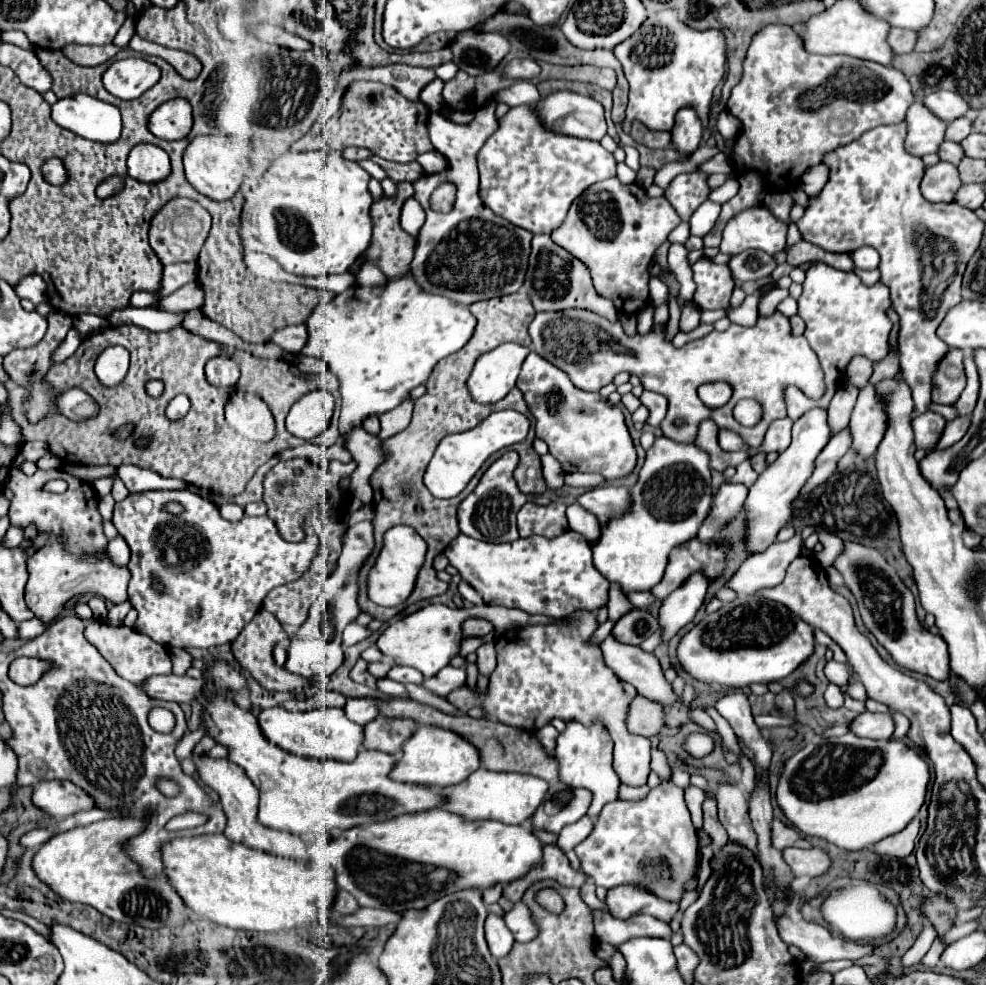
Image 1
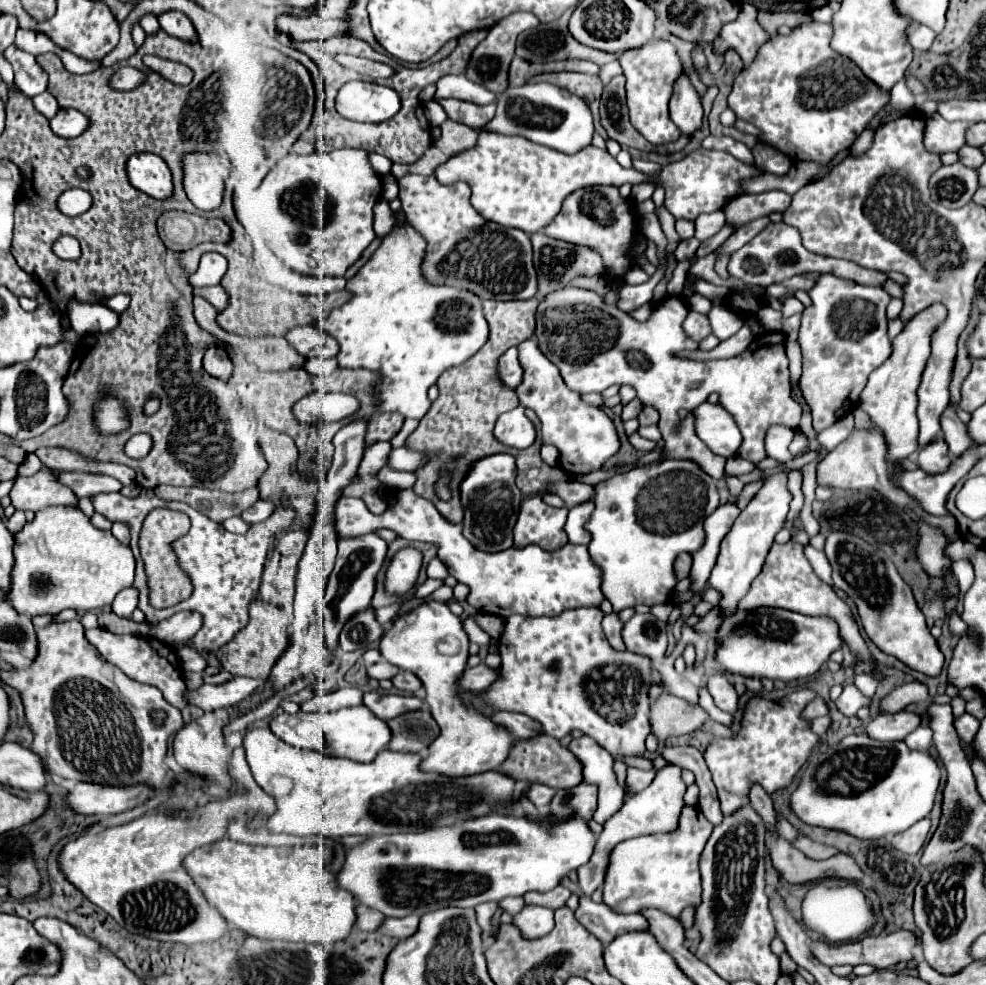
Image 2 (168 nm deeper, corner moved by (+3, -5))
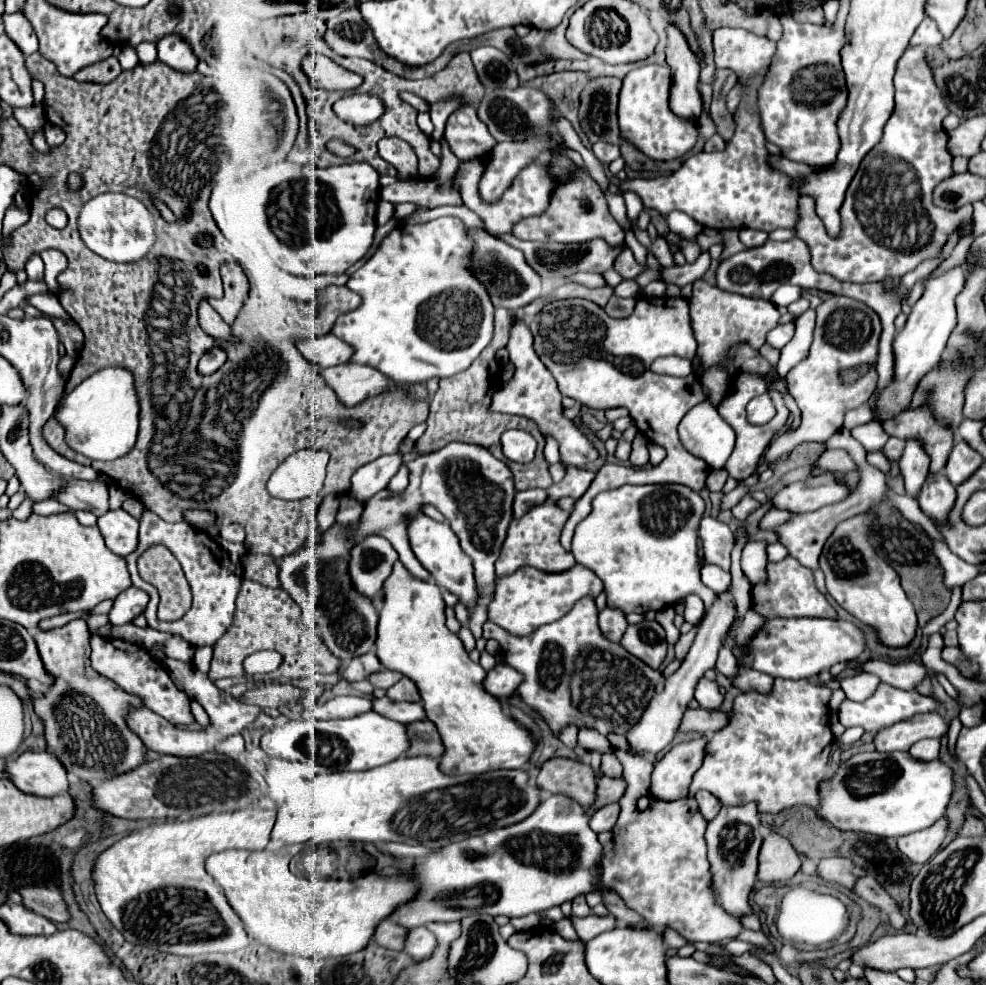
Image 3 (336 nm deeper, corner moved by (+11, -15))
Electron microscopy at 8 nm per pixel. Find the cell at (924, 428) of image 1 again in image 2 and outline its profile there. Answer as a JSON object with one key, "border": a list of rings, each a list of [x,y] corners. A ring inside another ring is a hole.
{"border":[[[938,436],[934,442],[930,442],[930,446],[922,446],[918,450],[918,466],[928,474],[944,472],[950,466],[948,446],[942,436]]]}

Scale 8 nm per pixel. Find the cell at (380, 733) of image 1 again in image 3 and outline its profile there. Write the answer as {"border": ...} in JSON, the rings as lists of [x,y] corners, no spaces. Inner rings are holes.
{"border":[[[430,720],[412,722],[408,726],[408,730],[410,730],[410,740],[412,740],[410,750],[406,752],[408,756],[420,756],[420,754],[424,754],[424,750],[432,750],[432,746],[442,744],[442,738],[438,736],[434,722],[430,722]]]}

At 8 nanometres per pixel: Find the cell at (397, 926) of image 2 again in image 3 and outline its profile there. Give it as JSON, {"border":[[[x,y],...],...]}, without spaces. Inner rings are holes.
{"border":[[[424,926],[422,928],[412,928],[406,938],[408,940],[406,940],[406,948],[404,950],[414,960],[426,960],[430,956],[430,952],[434,952],[434,948],[436,948],[434,934],[428,932]]]}

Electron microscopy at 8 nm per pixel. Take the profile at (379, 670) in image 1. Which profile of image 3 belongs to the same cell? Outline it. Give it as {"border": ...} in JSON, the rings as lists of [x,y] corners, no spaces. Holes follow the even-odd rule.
{"border":[[[382,668],[380,672],[376,672],[376,674],[370,676],[370,682],[372,682],[376,688],[390,688],[390,686],[394,686],[400,678],[402,678],[400,672],[394,672],[394,670]]]}

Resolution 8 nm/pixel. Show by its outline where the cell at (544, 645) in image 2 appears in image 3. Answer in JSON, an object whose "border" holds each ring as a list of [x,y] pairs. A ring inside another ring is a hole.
{"border":[[[592,596],[578,600],[570,614],[526,638],[512,636],[492,622],[484,624],[484,638],[498,640],[506,654],[506,664],[524,674],[518,694],[544,716],[556,734],[566,724],[596,728],[604,736],[608,732],[626,734],[642,716],[662,678],[660,670],[650,668],[626,652],[622,644],[610,642],[602,634]]]}

